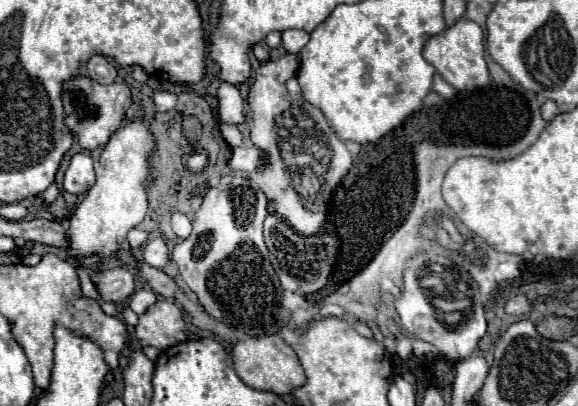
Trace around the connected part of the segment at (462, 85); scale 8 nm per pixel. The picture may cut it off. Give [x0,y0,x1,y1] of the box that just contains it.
[424,18,490,92]

